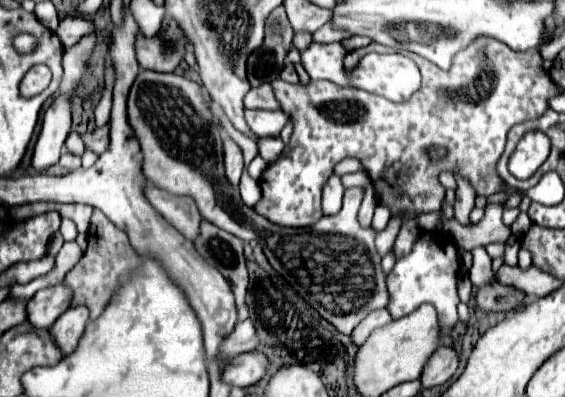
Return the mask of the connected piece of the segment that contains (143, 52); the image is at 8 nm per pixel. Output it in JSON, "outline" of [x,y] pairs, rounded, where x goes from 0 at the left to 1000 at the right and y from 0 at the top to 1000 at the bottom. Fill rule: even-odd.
{"outline":[[[301,48],[297,68],[273,93],[241,93],[241,144],[251,174],[301,184],[326,154],[329,134],[340,128],[340,108],[333,108],[333,93],[308,48]]]}

